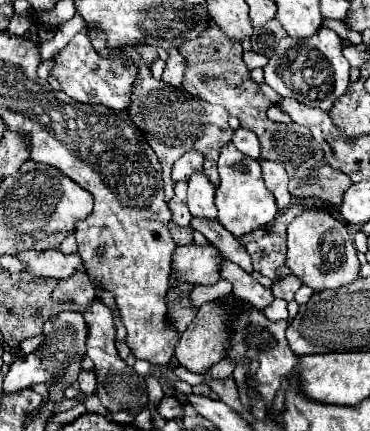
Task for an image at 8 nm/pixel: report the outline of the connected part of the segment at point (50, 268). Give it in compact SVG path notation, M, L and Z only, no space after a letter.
M60 249L46 251L26 251L16 253L20 263L24 265L22 273L30 273L34 277L70 277L74 271L84 271L82 259L78 253L64 255Z

